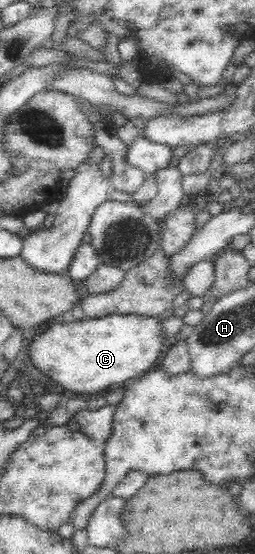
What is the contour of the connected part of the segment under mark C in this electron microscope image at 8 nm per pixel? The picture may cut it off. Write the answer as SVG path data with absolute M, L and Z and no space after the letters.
M81 314L76 316L76 319L73 321L56 321L54 323L48 324L45 326L45 330L40 331L36 330L34 332L34 337L31 339L28 345L28 357L30 363L34 365L43 375L51 377L55 383L61 385L65 390L75 393L76 395L85 394L97 394L97 391L103 391L110 387L111 390L117 388L111 388L111 385L117 385L117 383L125 383L127 379L131 377L140 377L143 374L149 372L151 369L156 367L157 355L161 353L161 347L163 347L163 334L161 334L161 323L159 323L159 317L164 318L164 316L142 316L142 315L121 315L121 314L111 314L105 317L97 318L86 318Z

